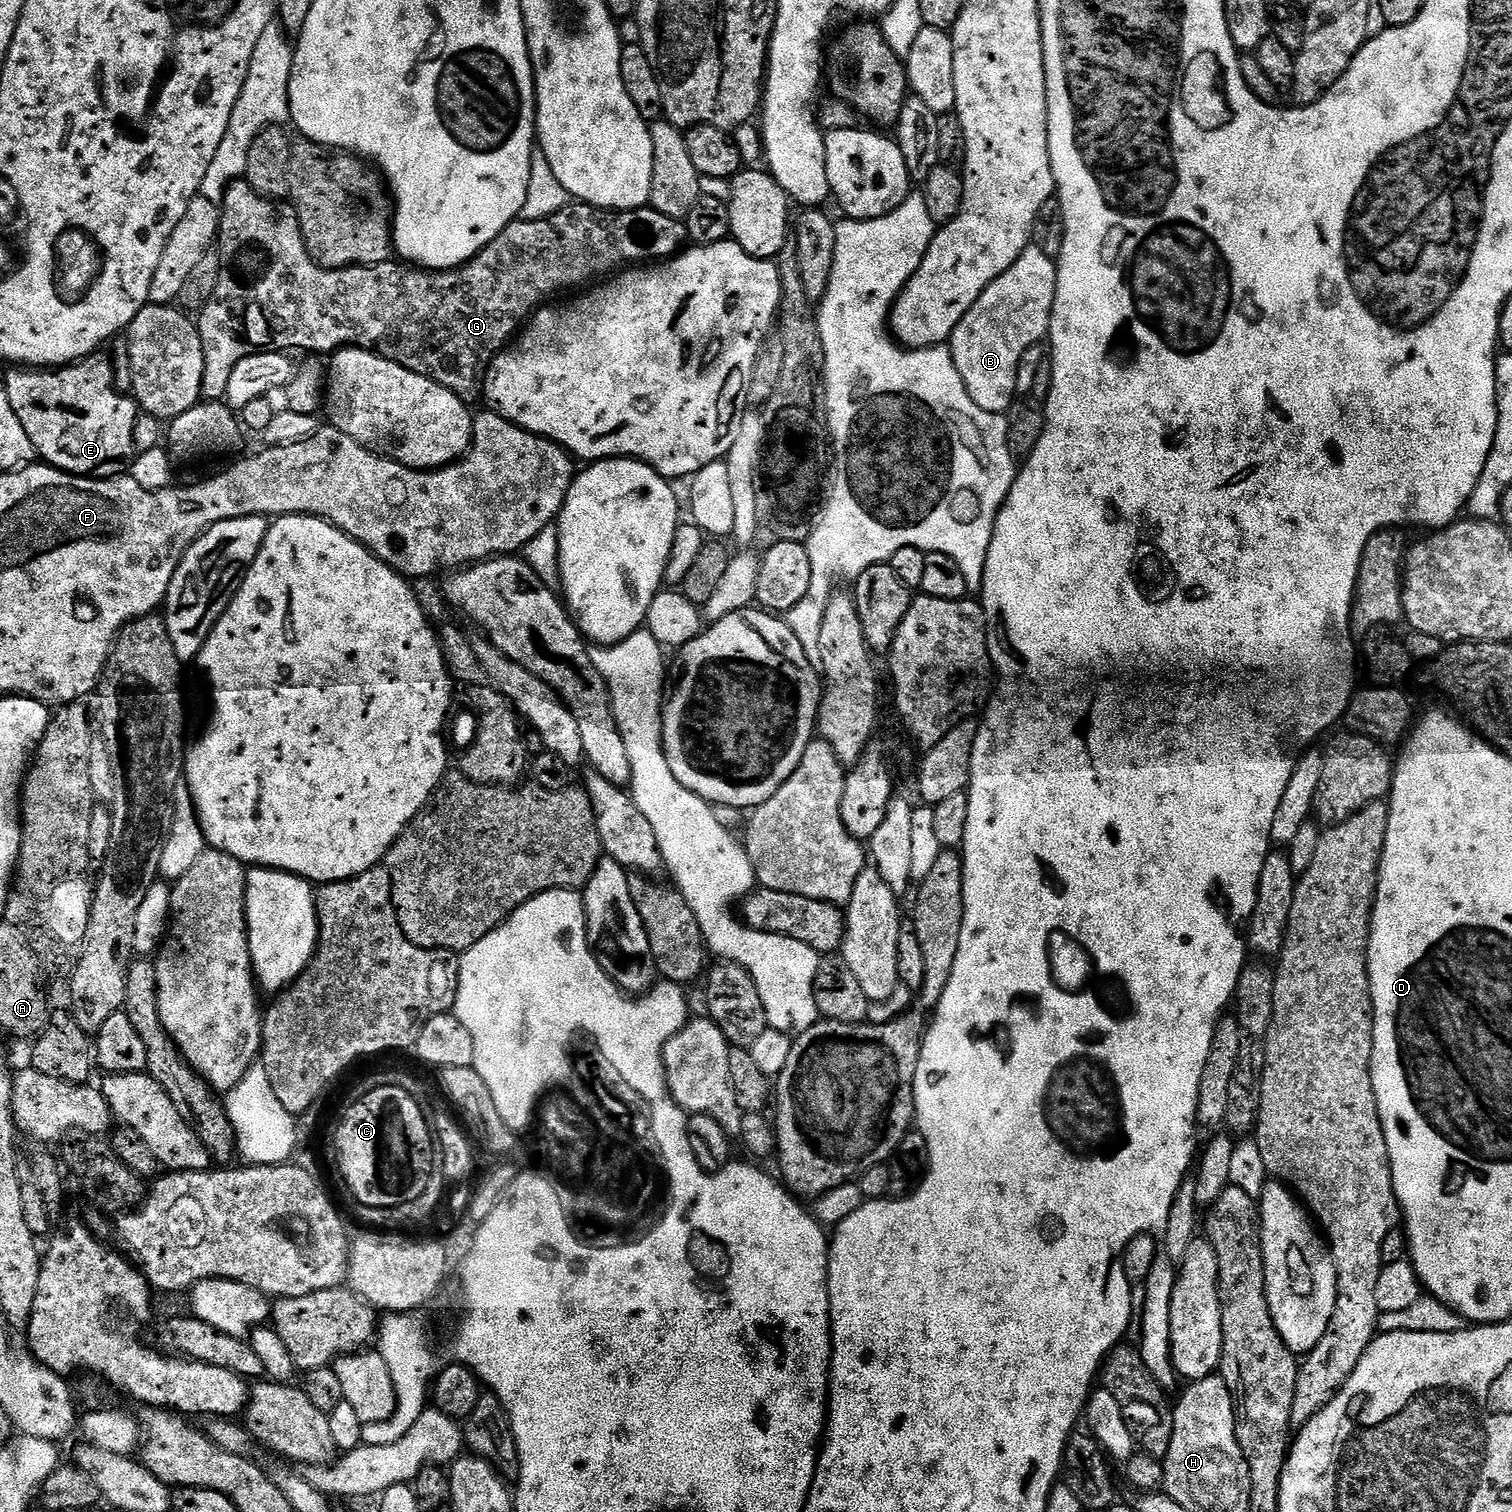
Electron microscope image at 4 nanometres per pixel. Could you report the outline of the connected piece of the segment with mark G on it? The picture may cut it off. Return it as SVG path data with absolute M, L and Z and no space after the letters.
M247 179L235 180L226 190L224 202L220 205L220 235L218 237L218 251L220 253L220 273L218 274L218 290L214 290L214 298L198 313L198 327L202 338L202 350L204 351L204 377L202 378L202 397L208 402L220 402L228 395L230 386L230 374L238 362L242 362L248 356L254 356L257 352L283 352L288 348L301 348L304 354L331 354L341 348L367 348L370 352L376 352L379 356L385 356L398 366L410 370L414 374L422 374L442 386L446 386L458 398L465 402L481 399L484 396L484 383L488 377L488 368L492 365L492 359L499 352L509 347L510 341L517 335L521 327L520 320L527 321L535 313L536 309L547 305L551 296L564 292L567 288L580 288L591 285L625 266L636 266L641 262L663 262L676 255L689 243L688 226L685 221L675 220L651 206L642 208L625 208L613 210L610 208L596 208L593 204L583 202L570 202L558 214L541 220L526 220L517 218L511 220L490 242L477 254L473 260L467 260L458 268L447 270L425 270L419 266L413 266L407 262L389 262L386 264L369 264L357 266L347 270L339 268L324 268L316 264L314 258L306 250L304 235L298 222L298 214L291 203L280 198L263 196L254 190L254 186L248 184Z

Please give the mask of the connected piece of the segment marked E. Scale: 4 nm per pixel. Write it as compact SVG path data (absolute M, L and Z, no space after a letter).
M104 354L85 356L83 360L77 360L75 364L65 364L51 370L37 370L27 366L16 366L11 369L12 373L8 377L3 377L2 382L6 386L6 394L10 398L10 406L14 406L14 414L18 414L18 422L22 422L22 430L26 430L26 434L30 434L30 442L36 447L37 457L43 463L53 468L61 468L63 472L69 472L72 476L86 476L97 480L106 480L113 474L127 473L131 469L132 461L138 455L134 446L134 422L138 415L138 405L131 395L125 394L123 396L116 389L116 372L112 369L111 362L100 355Z

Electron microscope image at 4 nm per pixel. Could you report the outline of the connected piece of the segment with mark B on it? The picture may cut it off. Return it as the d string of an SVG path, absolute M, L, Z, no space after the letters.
M1029 246L1020 255L1018 262L1006 270L974 302L974 306L964 315L962 322L952 331L950 347L954 366L958 366L958 374L962 374L962 382L966 382L966 390L982 410L990 410L1001 414L1007 413L1017 399L1016 379L1018 378L1018 362L1022 362L1022 354L1026 350L1037 347L1040 339L1048 336L1048 327L1052 321L1054 298L1056 297L1056 269L1057 261L1051 256L1042 254L1034 246Z

